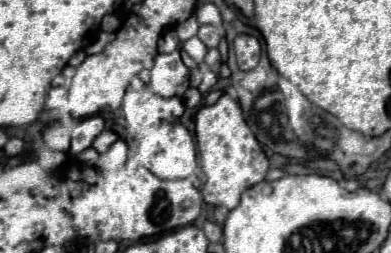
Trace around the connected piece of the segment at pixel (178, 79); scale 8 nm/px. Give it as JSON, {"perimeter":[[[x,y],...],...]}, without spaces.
{"perimeter":[[[179,50],[157,54],[151,72],[151,90],[163,98],[183,96],[189,88],[189,68],[183,64]]]}

